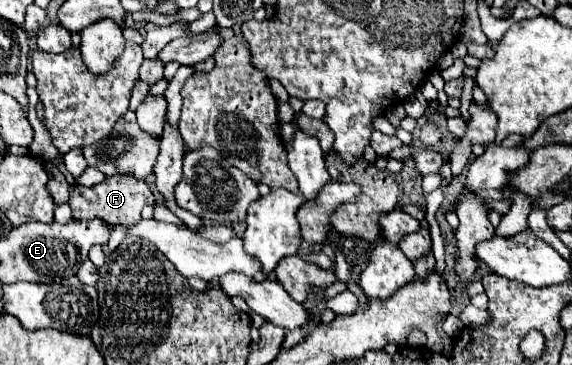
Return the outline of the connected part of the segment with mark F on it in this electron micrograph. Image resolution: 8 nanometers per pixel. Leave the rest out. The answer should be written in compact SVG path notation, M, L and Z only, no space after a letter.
M112 175L106 177L102 183L94 185L94 187L84 187L84 185L72 185L70 187L70 207L72 207L72 215L74 219L96 219L102 217L104 221L116 225L116 223L124 223L124 225L134 225L138 223L140 211L144 205L152 205L154 203L154 195L148 189L146 181L140 181L136 177L128 177L128 175Z

